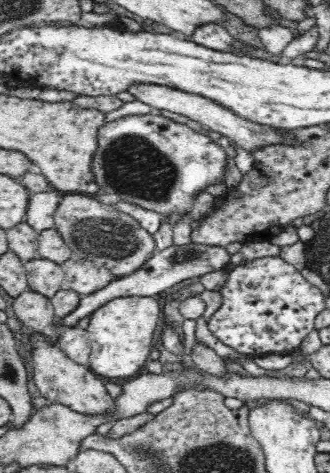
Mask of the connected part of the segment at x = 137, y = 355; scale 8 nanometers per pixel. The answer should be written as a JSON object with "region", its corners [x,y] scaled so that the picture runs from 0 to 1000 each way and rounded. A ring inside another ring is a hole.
{"region":[[[355,626],[276,660],[264,702],[276,753],[264,774],[318,799],[400,799],[448,765],[464,706],[488,672],[482,638],[461,626]]]}

